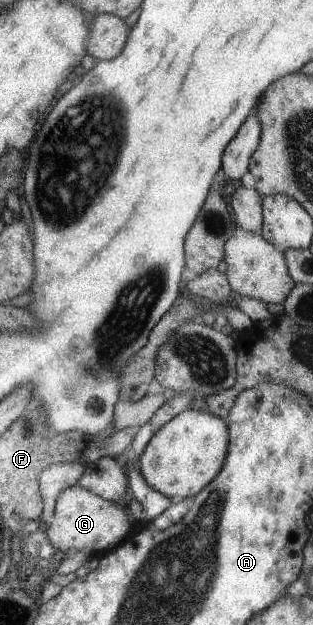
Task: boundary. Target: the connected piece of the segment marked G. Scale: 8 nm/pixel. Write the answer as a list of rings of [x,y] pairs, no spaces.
[[[75,484],[64,489],[56,500],[52,521],[47,525],[46,529],[47,541],[48,544],[52,543],[53,547],[60,549],[60,551],[88,549],[93,555],[102,555],[116,547],[130,535],[132,522],[132,516],[126,507],[118,507],[114,502],[93,494],[88,488]]]

